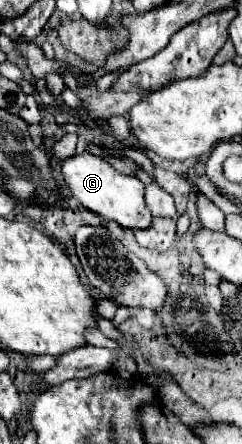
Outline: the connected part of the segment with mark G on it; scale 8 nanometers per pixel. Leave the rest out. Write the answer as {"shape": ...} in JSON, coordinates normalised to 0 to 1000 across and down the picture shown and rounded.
{"shape":[[[364,342],[306,347],[256,365],[256,396],[298,441],[372,477],[529,514],[603,514],[628,500],[620,473],[595,455],[595,414],[562,396],[479,387],[438,360]]]}

